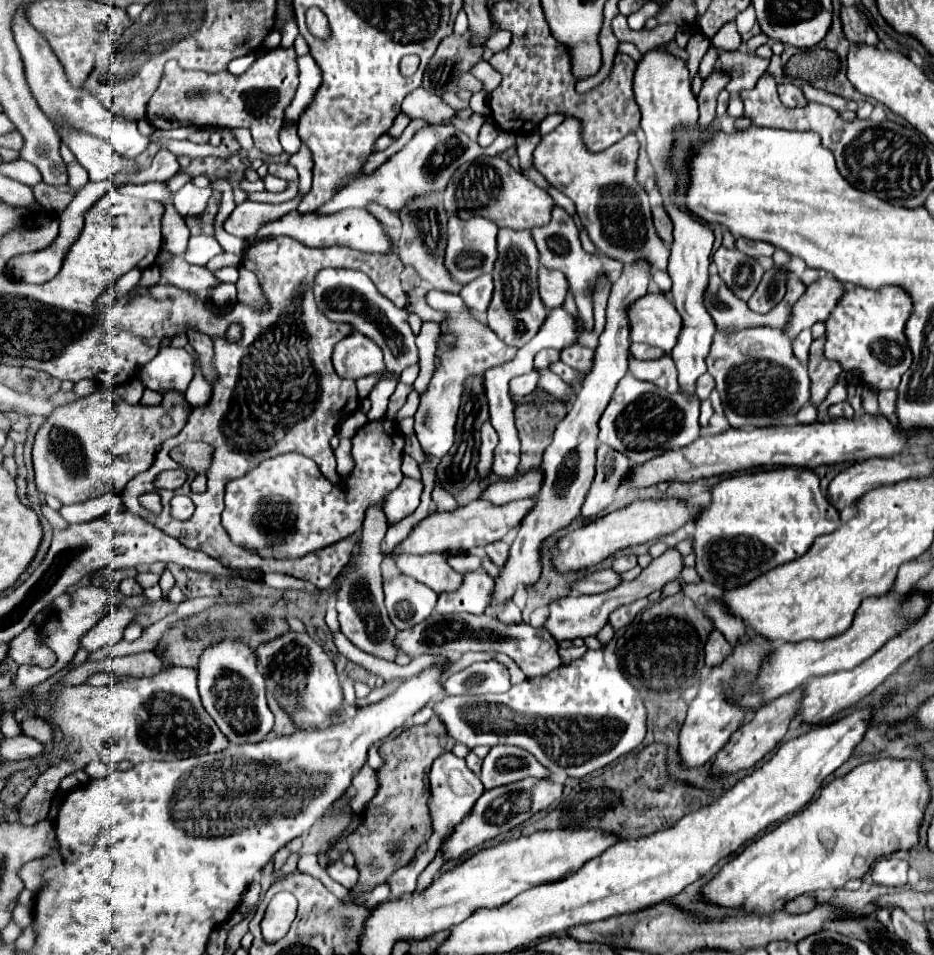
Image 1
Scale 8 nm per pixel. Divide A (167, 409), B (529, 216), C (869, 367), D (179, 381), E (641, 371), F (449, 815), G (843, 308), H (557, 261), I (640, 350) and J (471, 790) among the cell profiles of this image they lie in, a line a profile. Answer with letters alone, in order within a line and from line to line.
A
B
C G
D
E
F J
H
I

